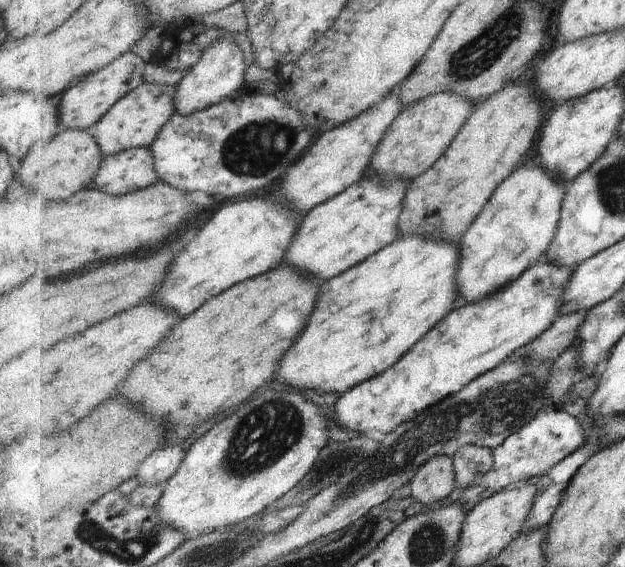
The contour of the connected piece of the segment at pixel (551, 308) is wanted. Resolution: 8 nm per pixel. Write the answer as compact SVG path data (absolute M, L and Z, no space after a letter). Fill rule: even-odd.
M544 255L540 261L532 265L514 282L492 292L490 296L482 298L480 302L470 302L464 307L454 309L385 373L342 394L335 410L338 424L358 433L378 430L381 433L390 434L404 422L414 420L424 410L432 408L453 394L458 394L475 378L508 361L514 357L516 351L532 344L536 338L543 335L543 332L550 330L550 326L561 315L562 306L564 306L562 297L574 272L576 272L574 267L558 266L558 264L550 262L550 258Z

